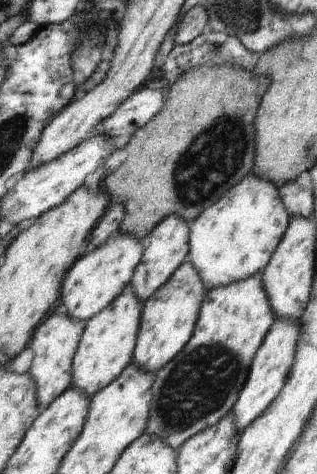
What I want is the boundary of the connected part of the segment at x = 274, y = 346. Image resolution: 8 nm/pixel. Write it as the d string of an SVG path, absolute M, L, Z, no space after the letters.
M279 318L274 319L273 326L266 332L266 336L250 364L249 374L246 376L239 400L234 406L233 414L236 416L236 423L241 432L270 406L285 386L290 368L294 364L294 356L297 353L299 334L301 334L301 327L298 322L293 319Z

